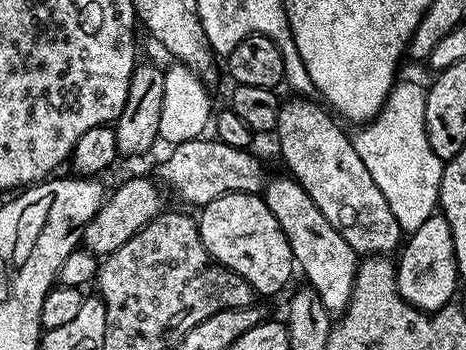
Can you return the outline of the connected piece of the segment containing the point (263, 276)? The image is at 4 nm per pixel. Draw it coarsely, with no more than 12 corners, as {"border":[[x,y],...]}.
{"border":[[259,195],[199,209],[211,256],[261,297],[294,273],[290,242]]}

